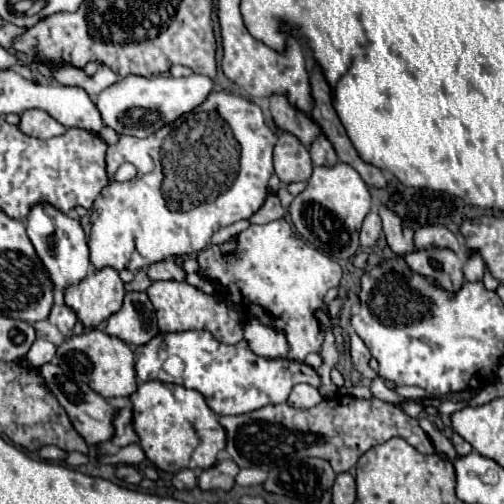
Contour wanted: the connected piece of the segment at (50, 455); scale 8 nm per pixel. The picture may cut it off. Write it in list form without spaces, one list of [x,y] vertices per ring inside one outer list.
[[[50,445],[41,448],[39,451],[39,455],[42,459],[49,461],[64,461],[68,454],[58,447]]]

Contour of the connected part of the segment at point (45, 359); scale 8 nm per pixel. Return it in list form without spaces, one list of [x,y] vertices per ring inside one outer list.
[[[37,339],[33,343],[33,347],[29,349],[29,353],[21,359],[23,365],[27,367],[41,367],[45,363],[49,363],[53,357],[57,355],[57,347],[45,339]]]

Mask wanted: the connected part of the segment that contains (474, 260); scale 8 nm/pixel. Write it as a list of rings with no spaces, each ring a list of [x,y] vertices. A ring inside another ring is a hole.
[[[473,253],[473,255],[465,261],[463,273],[465,273],[465,279],[467,279],[467,281],[481,281],[481,279],[483,279],[483,273],[485,273],[485,263],[483,263],[483,259],[481,259],[477,253]]]

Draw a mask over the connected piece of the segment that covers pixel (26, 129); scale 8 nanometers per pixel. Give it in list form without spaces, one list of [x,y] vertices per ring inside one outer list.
[[[41,109],[25,111],[21,115],[19,127],[21,127],[23,133],[27,133],[31,137],[39,137],[39,139],[51,139],[51,137],[57,137],[57,135],[65,133],[65,127]]]

